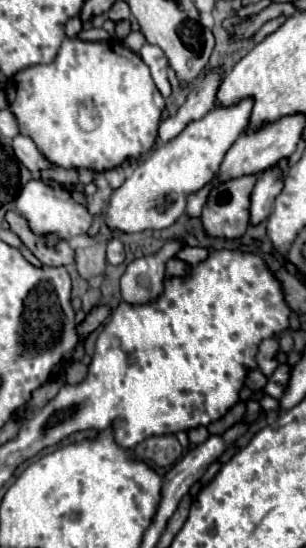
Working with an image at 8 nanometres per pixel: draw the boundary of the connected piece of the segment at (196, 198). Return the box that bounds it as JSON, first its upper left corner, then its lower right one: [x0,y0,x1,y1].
[187,183,213,217]

